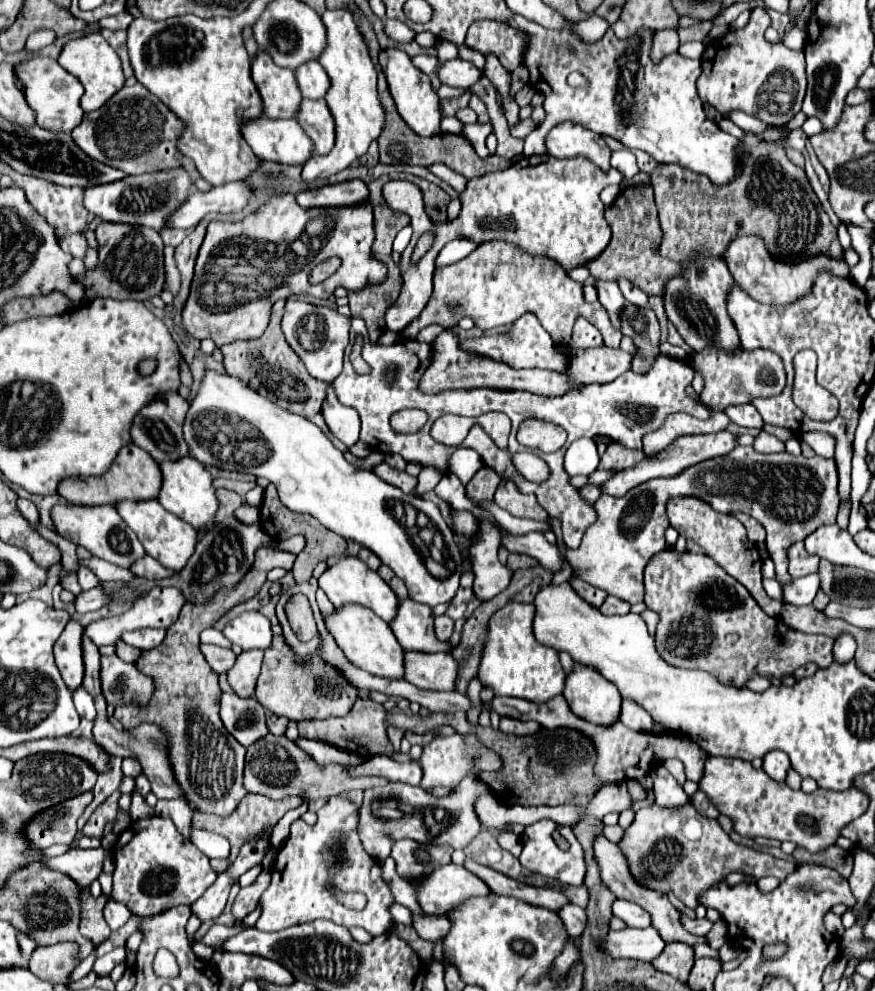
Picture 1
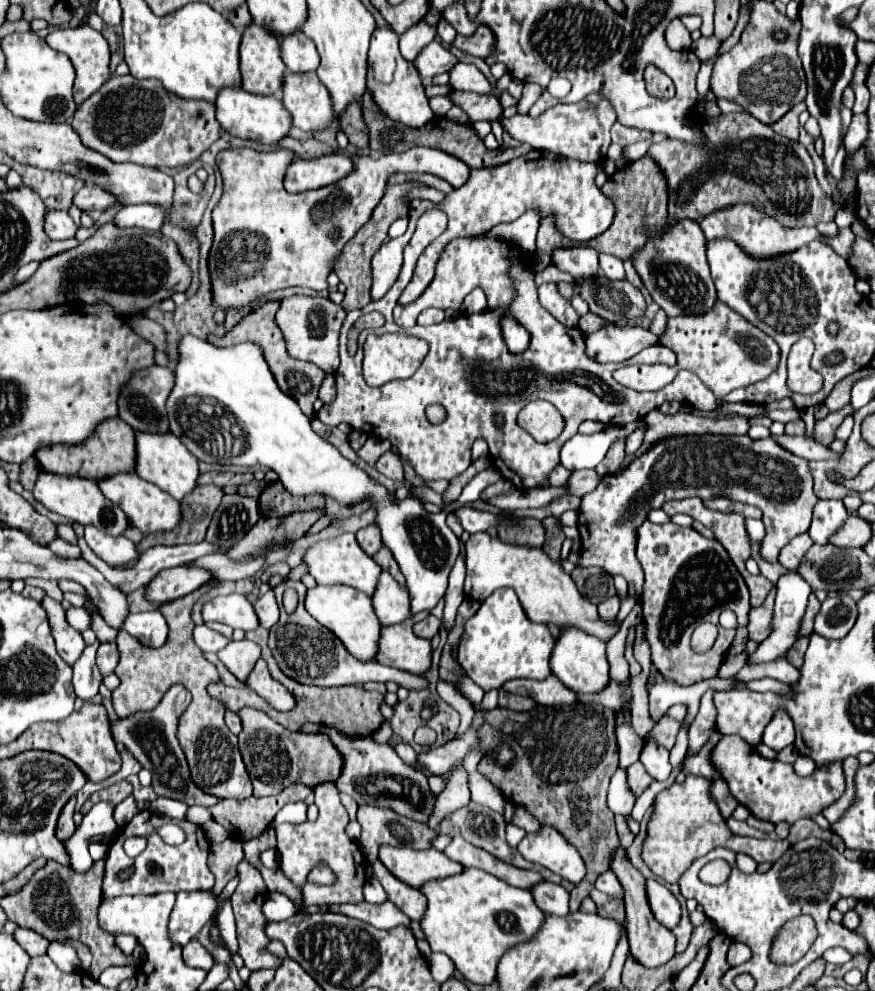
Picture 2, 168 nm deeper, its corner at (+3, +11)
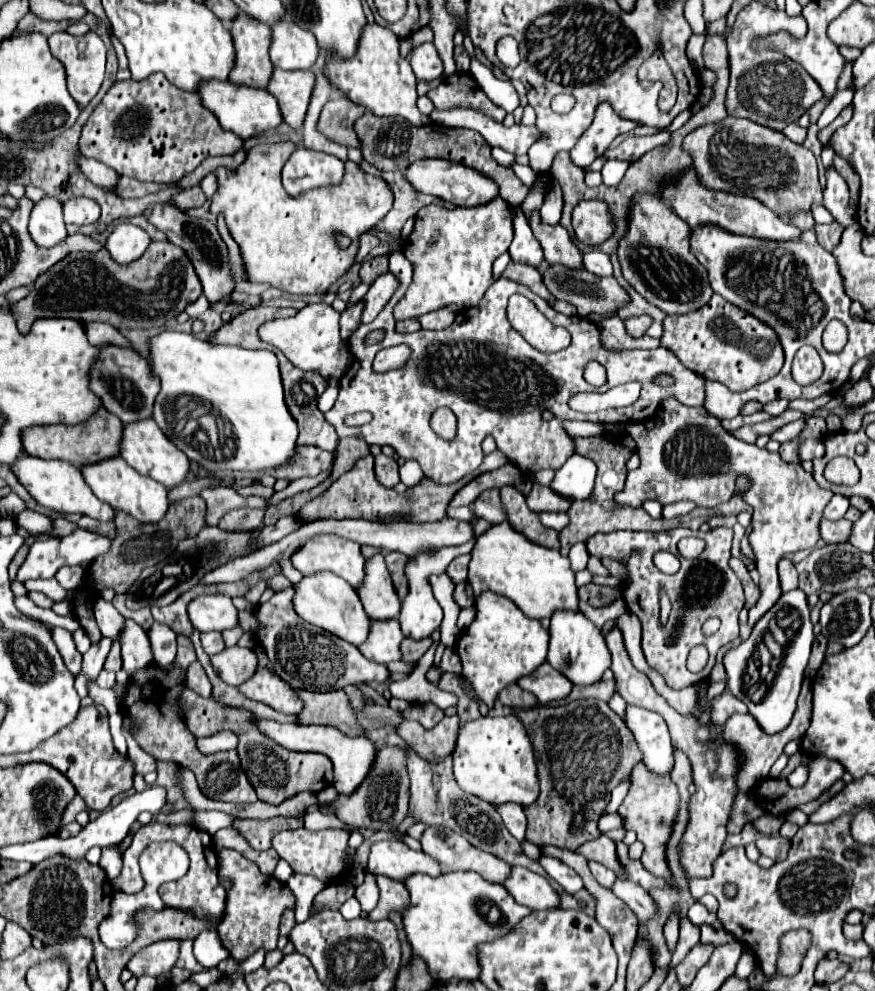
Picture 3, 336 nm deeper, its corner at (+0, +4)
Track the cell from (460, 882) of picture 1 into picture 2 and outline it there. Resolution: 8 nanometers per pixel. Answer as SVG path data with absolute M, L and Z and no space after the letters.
M385 844L379 848L379 860L401 882L407 882L415 888L423 886L423 882L429 882L431 878L447 878L463 870L457 862L451 862L443 852L435 848L413 850Z

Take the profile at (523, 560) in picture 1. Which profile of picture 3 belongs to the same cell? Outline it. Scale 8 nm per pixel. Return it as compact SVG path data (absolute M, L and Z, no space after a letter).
M504 485L500 489L500 497L502 497L502 507L506 511L506 521L518 533L522 533L526 539L530 539L532 543L538 543L542 547L560 549L558 531L554 531L550 527L544 527L538 521L538 515L526 507L524 495L514 485Z

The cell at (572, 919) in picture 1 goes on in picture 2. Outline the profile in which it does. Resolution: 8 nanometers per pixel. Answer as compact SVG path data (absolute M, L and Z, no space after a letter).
M543 880L531 886L529 892L533 894L537 908L543 910L545 914L555 914L555 916L569 914L569 892L563 886Z

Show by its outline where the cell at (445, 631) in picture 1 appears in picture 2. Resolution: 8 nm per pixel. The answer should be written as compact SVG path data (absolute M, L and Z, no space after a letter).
M429 614L425 620L421 620L421 622L417 622L417 624L413 626L413 632L415 632L419 638L431 640L431 638L439 632L439 626L441 626L441 620L437 620L435 616Z

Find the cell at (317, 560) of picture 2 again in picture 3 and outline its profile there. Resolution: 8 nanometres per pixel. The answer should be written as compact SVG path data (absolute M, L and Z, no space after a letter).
M334 535L314 537L314 541L298 549L290 561L302 575L330 571L346 579L354 589L362 585L366 565L358 543L342 541L342 537Z

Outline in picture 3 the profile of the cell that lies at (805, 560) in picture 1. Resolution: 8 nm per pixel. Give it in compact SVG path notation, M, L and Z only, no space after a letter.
M780 559L778 575L780 575L782 591L792 591L798 587L798 573L796 573L796 567L790 559Z

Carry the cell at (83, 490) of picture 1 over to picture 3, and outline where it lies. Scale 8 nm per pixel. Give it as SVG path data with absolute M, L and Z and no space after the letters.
M104 407L86 423L76 427L64 427L64 425L48 425L48 427L30 427L22 433L22 445L28 455L40 457L40 459L60 459L68 461L76 467L94 465L104 459L112 459L120 455L118 443L122 443L122 421L108 413Z

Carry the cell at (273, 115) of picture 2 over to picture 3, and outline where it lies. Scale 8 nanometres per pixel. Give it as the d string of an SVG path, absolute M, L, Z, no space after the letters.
M204 81L198 89L198 95L202 103L218 117L220 125L228 131L234 131L240 139L250 139L258 133L266 133L270 129L276 129L282 123L282 113L278 109L278 101L274 95L262 89L250 89L232 85L230 81Z

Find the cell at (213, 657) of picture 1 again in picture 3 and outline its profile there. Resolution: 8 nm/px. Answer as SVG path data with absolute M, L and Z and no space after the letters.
M210 631L210 633L202 633L202 647L208 655L216 655L224 649L224 641L222 635L218 631Z

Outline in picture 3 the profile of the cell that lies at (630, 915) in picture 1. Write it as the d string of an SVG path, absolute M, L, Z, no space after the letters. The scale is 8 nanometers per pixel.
M590 861L588 865L590 865L590 871L592 871L594 879L596 879L596 881L598 881L602 887L610 889L610 885L614 885L614 881L616 881L616 875L614 875L614 871L610 871L610 869L606 869L604 865L600 865L600 863L594 863L594 861Z

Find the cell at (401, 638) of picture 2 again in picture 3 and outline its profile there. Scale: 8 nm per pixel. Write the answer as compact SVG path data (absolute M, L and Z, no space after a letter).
M398 619L388 621L372 621L370 625L370 637L360 647L366 659L388 665L390 661L402 661L400 643L404 639L404 633L400 629Z

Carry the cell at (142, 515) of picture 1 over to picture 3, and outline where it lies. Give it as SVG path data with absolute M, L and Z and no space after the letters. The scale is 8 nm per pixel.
M114 457L114 459L100 461L96 465L80 467L80 471L82 471L86 483L90 485L90 489L94 491L94 495L98 499L106 501L112 509L124 511L142 523L154 523L166 515L168 491L162 485L158 485L156 481L152 481L150 477L142 477L122 457Z

